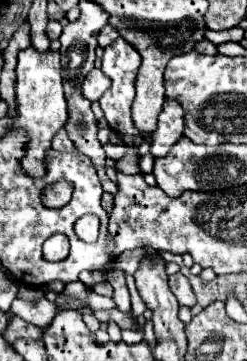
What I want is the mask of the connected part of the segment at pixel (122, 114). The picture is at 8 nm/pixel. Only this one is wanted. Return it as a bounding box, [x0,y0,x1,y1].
[100,38,140,136]

